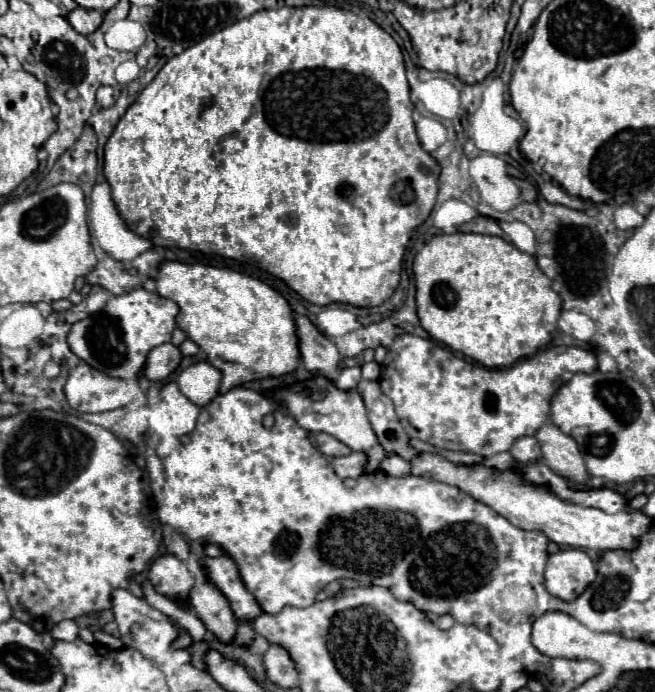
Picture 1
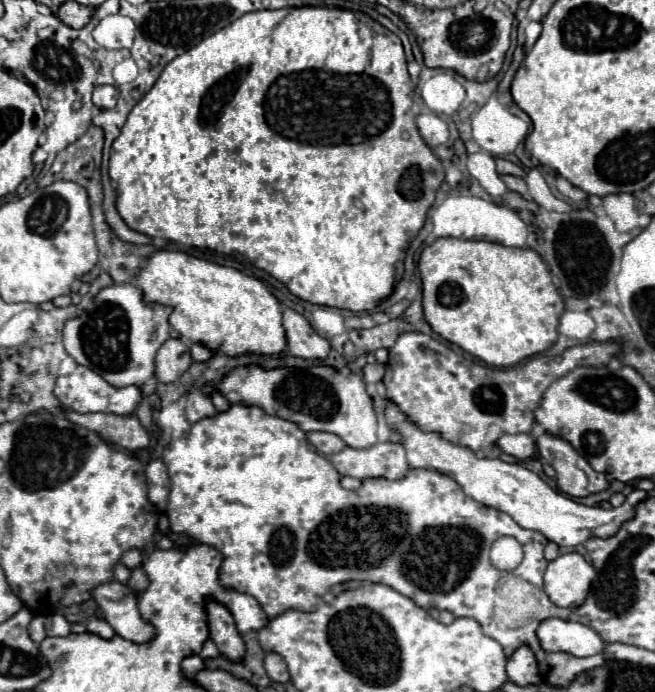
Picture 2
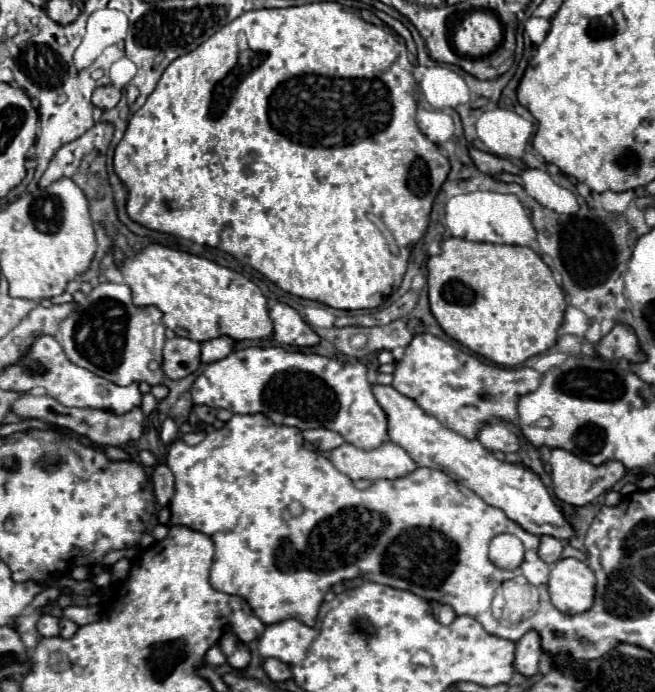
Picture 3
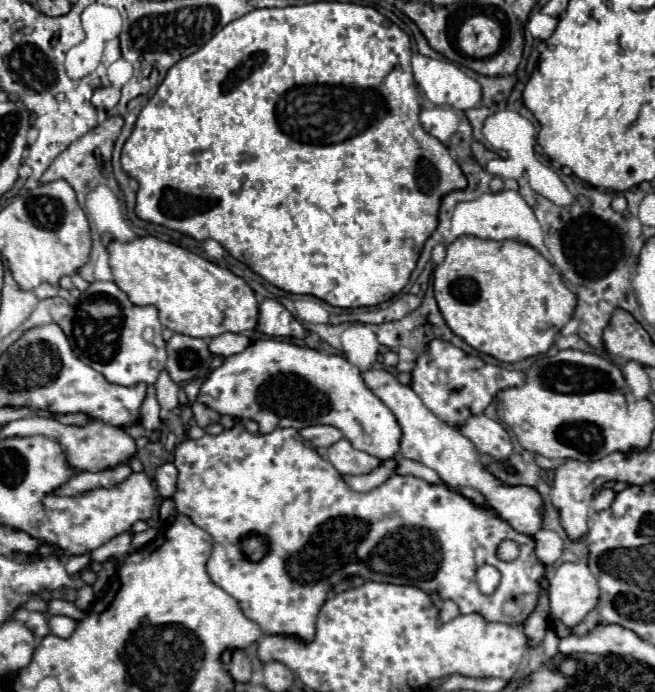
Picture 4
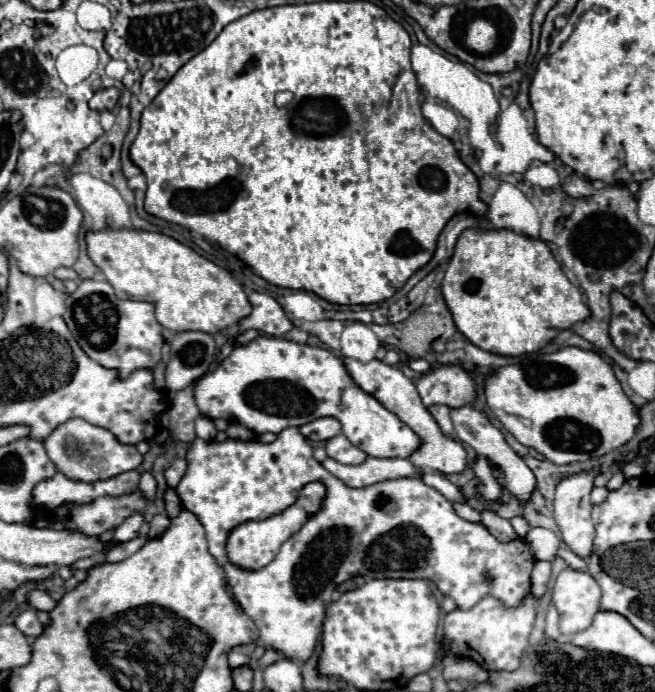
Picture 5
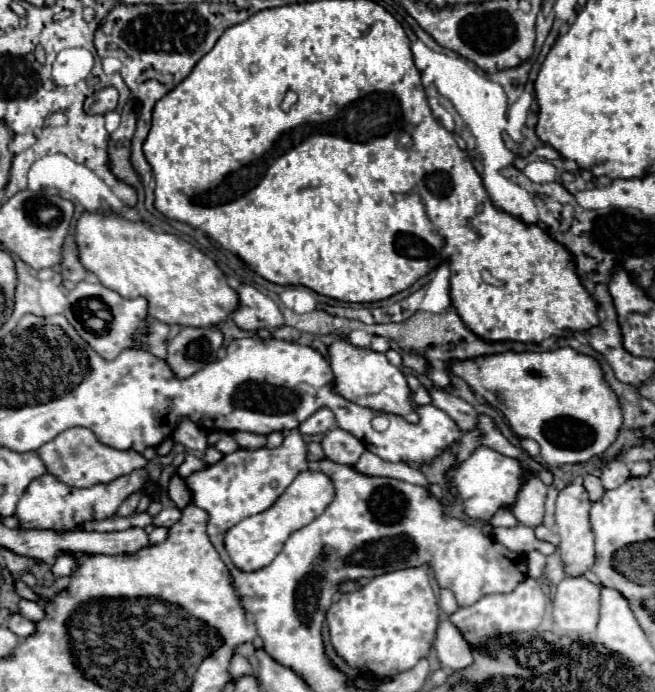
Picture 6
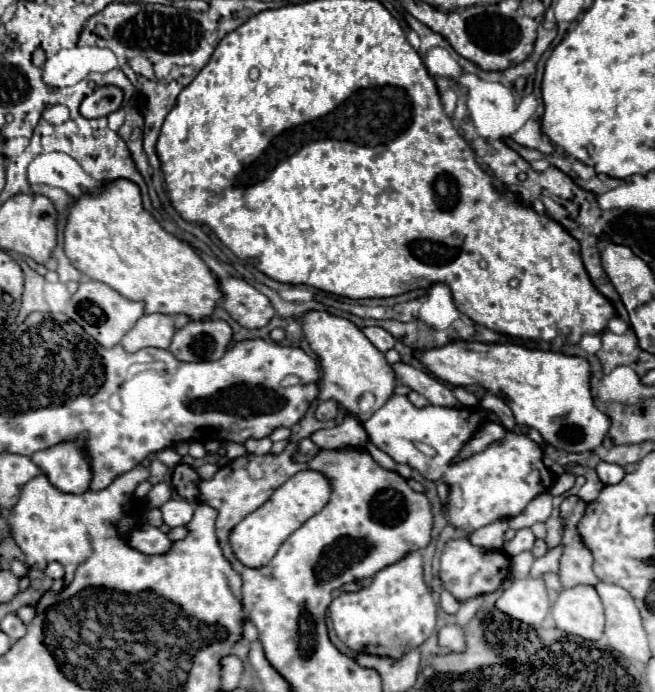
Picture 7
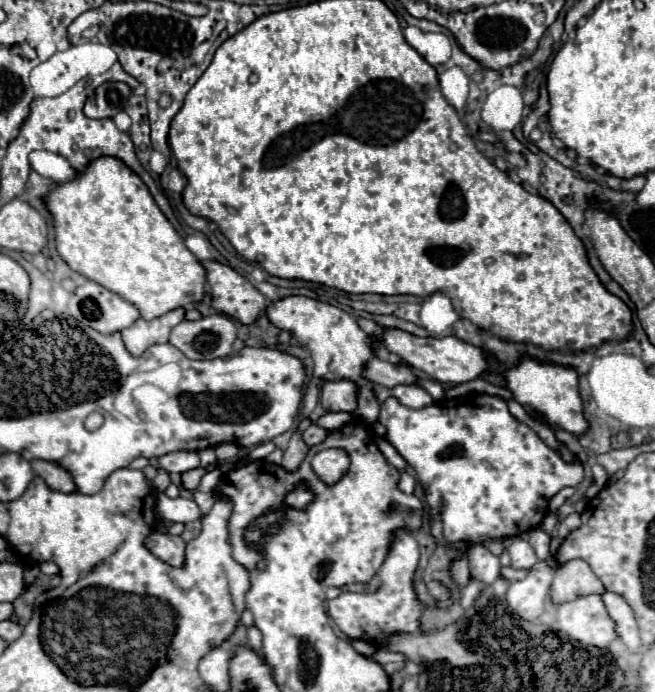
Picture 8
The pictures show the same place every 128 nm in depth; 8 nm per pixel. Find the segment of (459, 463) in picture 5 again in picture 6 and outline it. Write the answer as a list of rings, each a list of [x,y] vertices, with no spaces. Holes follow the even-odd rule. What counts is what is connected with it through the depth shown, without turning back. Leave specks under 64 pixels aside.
[[[340,334],[340,336],[332,338],[332,342],[328,344],[328,362],[334,372],[334,386],[332,386],[334,394],[340,394],[342,398],[356,402],[358,406],[378,410],[378,412],[400,414],[410,422],[418,422],[418,416],[414,412],[416,404],[410,398],[406,378],[400,372],[400,368],[396,368],[388,362],[388,358],[384,354],[374,352],[370,348],[352,346],[346,340],[346,336]]]

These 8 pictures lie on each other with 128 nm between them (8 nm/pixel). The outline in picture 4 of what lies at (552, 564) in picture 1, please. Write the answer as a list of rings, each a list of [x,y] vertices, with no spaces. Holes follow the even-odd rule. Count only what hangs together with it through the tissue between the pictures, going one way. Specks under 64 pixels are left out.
[[[566,562],[550,574],[550,608],[552,608],[550,618],[552,620],[558,620],[564,626],[574,628],[586,618],[586,614],[596,606],[596,602],[598,602],[598,582],[586,564]]]

